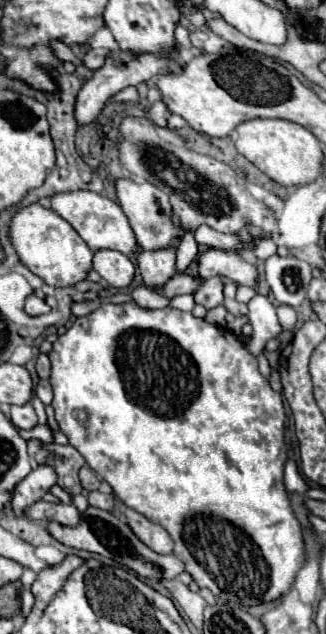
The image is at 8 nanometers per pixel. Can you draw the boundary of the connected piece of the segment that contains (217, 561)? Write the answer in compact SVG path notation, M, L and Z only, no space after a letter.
M135 302L127 304L101 304L89 316L77 318L73 326L57 338L53 344L51 360L51 386L53 386L53 408L61 432L69 438L69 444L79 450L85 462L97 472L99 478L107 480L113 494L123 500L125 506L143 514L147 520L163 526L175 542L175 556L183 560L185 572L197 582L199 588L211 590L217 598L225 602L235 602L241 606L257 606L263 602L273 602L285 596L295 580L295 574L305 564L305 540L301 524L291 508L289 494L283 486L283 464L287 460L285 446L285 408L283 398L269 386L269 380L261 376L257 368L257 358L245 348L245 344L231 334L221 330L203 318L195 318L191 312L161 308L143 310Z

